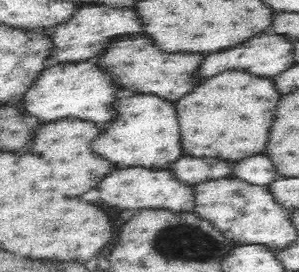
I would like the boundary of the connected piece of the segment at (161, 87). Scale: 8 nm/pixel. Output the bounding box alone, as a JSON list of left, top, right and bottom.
[92,36,201,101]

